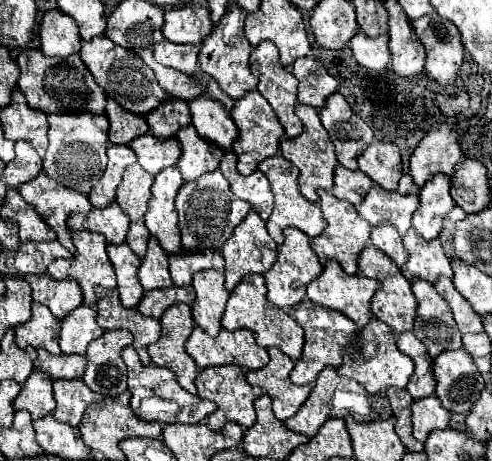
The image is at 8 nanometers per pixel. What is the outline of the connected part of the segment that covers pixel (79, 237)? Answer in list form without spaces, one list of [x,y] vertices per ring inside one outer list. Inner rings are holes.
[[[73,230],[71,232],[71,238],[73,238],[73,244],[77,248],[77,254],[75,258],[71,260],[71,264],[67,260],[55,260],[51,266],[49,266],[49,276],[53,280],[65,280],[65,278],[71,278],[75,280],[81,290],[83,290],[83,304],[85,306],[91,306],[95,308],[97,306],[97,296],[95,296],[95,286],[101,286],[101,288],[115,288],[117,286],[117,278],[115,278],[115,270],[113,270],[113,264],[109,262],[109,256],[107,256],[107,242],[103,236],[99,234],[91,234],[87,230],[83,232],[77,232]]]

